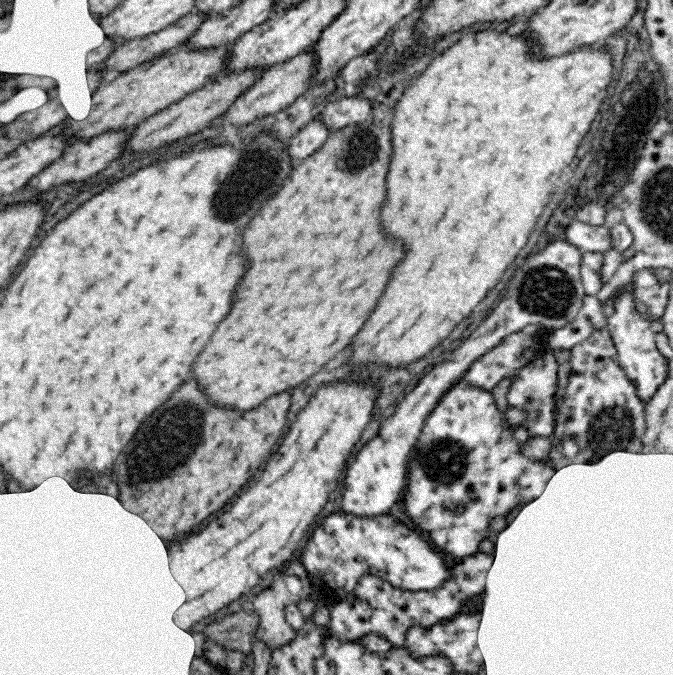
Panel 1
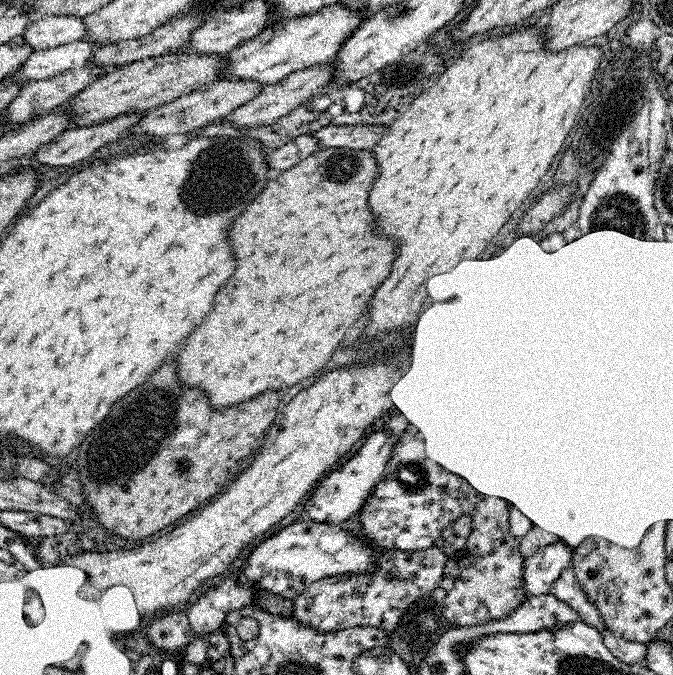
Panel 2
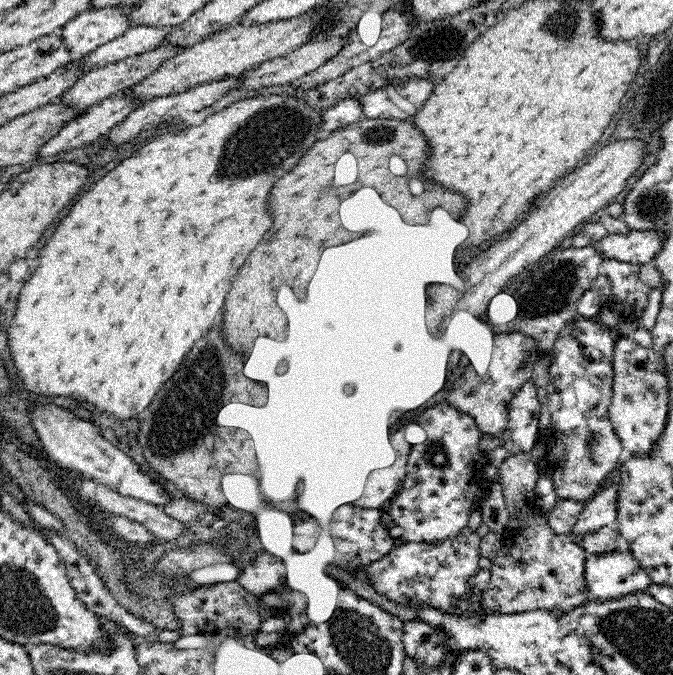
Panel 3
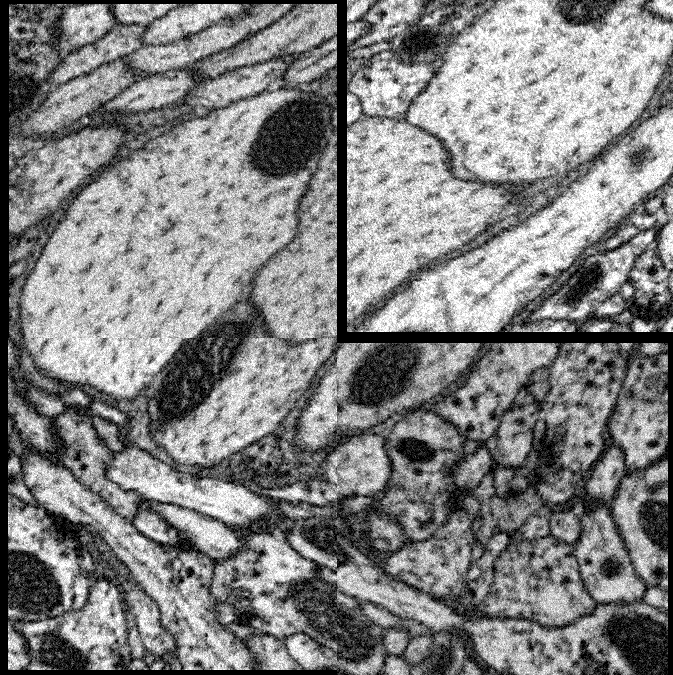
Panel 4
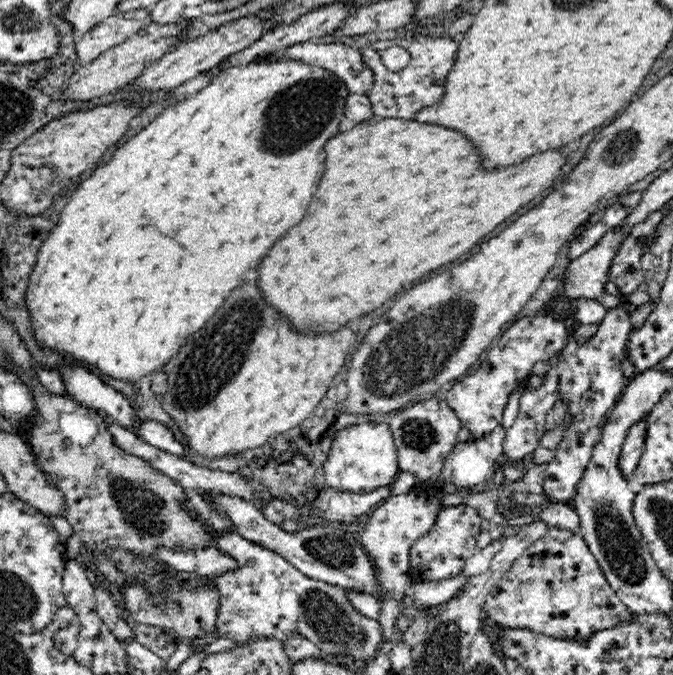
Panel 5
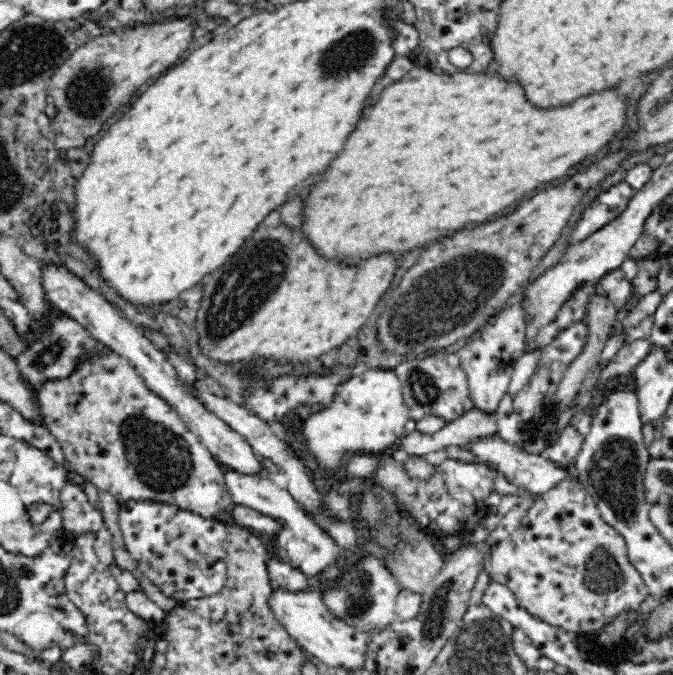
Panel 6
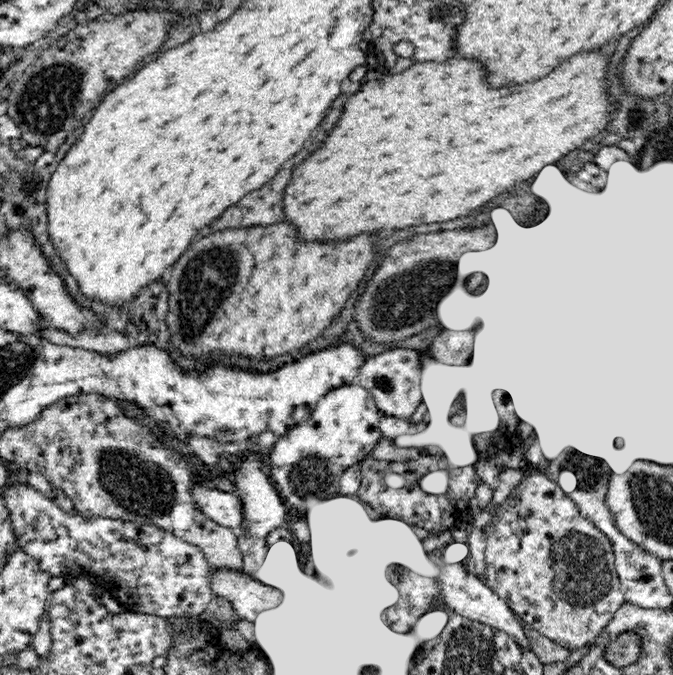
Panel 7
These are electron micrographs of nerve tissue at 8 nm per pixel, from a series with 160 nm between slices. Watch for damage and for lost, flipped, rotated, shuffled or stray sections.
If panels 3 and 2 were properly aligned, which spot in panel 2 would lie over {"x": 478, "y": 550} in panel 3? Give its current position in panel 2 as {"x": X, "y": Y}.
{"x": 436, "y": 562}

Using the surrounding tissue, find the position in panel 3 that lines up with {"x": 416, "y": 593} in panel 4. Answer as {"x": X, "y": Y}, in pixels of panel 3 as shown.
{"x": 418, "y": 593}

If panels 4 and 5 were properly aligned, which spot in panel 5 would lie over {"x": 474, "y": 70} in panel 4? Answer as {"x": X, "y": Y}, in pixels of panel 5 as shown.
{"x": 474, "y": 69}

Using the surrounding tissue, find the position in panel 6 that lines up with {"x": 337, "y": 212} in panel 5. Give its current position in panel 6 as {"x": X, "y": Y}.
{"x": 363, "y": 165}

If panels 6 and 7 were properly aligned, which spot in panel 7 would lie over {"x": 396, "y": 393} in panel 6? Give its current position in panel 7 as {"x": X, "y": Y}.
{"x": 367, "y": 401}

